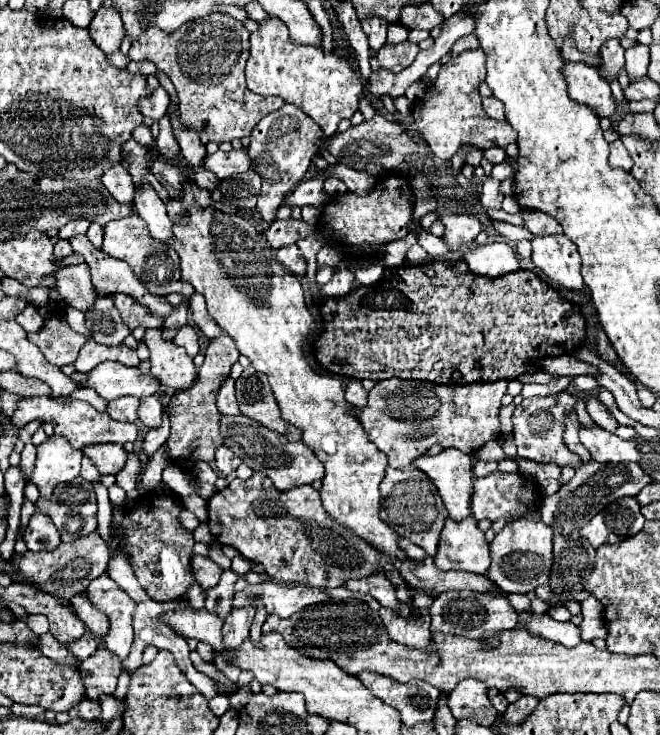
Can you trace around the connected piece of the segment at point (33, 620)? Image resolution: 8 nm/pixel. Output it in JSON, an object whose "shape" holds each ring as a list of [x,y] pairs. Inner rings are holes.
{"shape":[[[29,615],[27,617],[27,627],[37,635],[41,637],[43,633],[47,633],[47,619],[43,615]]]}

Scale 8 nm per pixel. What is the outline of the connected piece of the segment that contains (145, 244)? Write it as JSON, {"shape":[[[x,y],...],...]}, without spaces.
{"shape":[[[131,215],[131,217],[123,217],[119,221],[111,221],[105,225],[105,241],[101,247],[103,253],[107,253],[109,257],[121,259],[125,263],[131,265],[131,269],[135,271],[137,279],[155,295],[169,295],[169,293],[183,293],[181,291],[181,271],[179,271],[179,255],[165,247],[165,243],[153,239],[147,231],[147,225],[143,223],[143,219],[139,219],[139,215]]]}

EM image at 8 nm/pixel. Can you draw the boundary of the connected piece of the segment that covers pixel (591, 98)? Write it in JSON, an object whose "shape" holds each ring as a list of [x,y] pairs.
{"shape":[[[563,61],[563,75],[567,79],[567,91],[571,99],[587,105],[599,117],[611,117],[615,113],[615,99],[611,95],[609,83],[595,67]]]}

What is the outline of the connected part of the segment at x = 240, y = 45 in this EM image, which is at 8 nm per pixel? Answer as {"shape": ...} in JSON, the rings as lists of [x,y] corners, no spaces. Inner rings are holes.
{"shape":[[[211,13],[203,19],[185,23],[179,27],[179,31],[173,31],[171,35],[163,35],[163,31],[151,27],[151,31],[143,31],[139,39],[129,49],[129,57],[133,61],[151,61],[161,69],[171,83],[175,85],[177,99],[179,99],[179,111],[181,119],[187,127],[195,129],[201,135],[201,141],[207,145],[209,141],[223,143],[233,141],[241,137],[249,137],[253,127],[271,111],[277,111],[283,107],[283,99],[279,97],[261,97],[247,89],[245,85],[245,63],[249,59],[249,31],[243,27],[241,21],[225,15],[225,13]]]}

